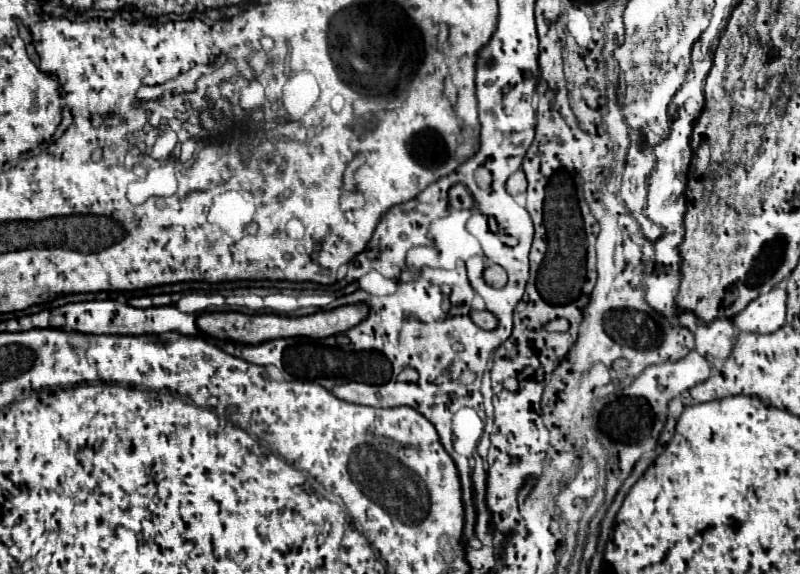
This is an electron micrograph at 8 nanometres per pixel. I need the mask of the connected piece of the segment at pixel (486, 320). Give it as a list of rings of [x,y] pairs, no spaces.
[[[474,311],[474,313],[470,313],[470,317],[472,317],[472,321],[474,321],[478,327],[482,327],[482,329],[486,329],[486,331],[492,331],[492,329],[498,327],[498,319],[496,319],[496,315],[490,313],[490,311]]]

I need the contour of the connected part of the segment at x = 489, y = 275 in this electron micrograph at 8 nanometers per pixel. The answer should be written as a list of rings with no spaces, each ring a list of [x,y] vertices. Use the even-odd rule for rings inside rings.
[[[488,263],[486,271],[484,271],[484,279],[486,279],[488,285],[492,285],[496,289],[502,289],[506,285],[506,281],[508,281],[506,271],[500,265],[496,265],[496,263]]]

